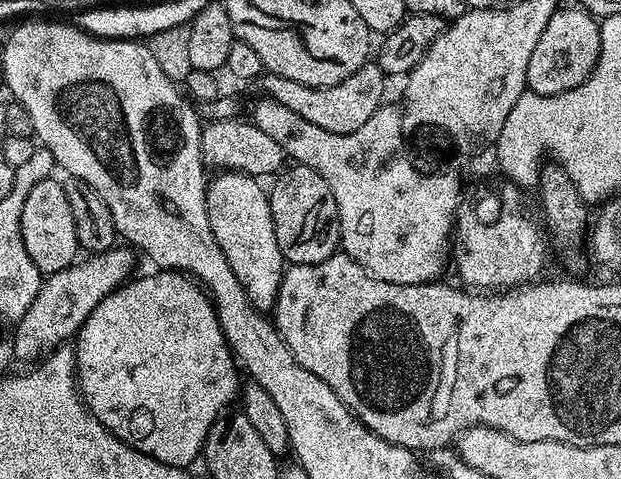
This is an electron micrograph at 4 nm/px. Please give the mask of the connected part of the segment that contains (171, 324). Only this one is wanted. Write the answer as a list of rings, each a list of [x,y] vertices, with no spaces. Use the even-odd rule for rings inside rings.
[[[157,269],[154,275],[145,275],[142,279],[130,278],[121,284],[117,290],[105,295],[99,305],[95,305],[93,312],[87,317],[80,331],[75,336],[75,354],[77,357],[77,370],[75,382],[79,388],[80,398],[91,414],[101,422],[107,430],[115,437],[119,437],[127,445],[131,445],[139,453],[147,457],[155,457],[166,461],[185,461],[181,459],[193,459],[205,450],[205,438],[215,425],[215,421],[226,414],[229,402],[236,400],[239,395],[239,382],[237,383],[237,370],[239,364],[225,340],[225,334],[219,323],[217,310],[213,308],[213,300],[209,298],[208,291],[184,271],[170,271],[168,269]]]

